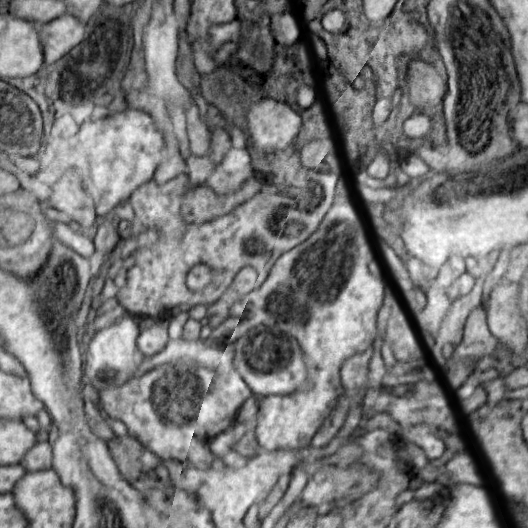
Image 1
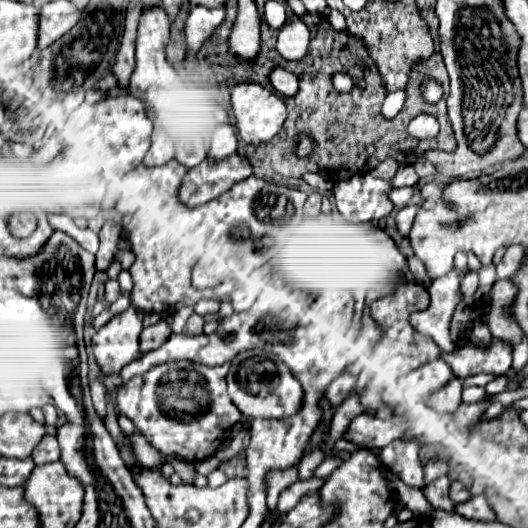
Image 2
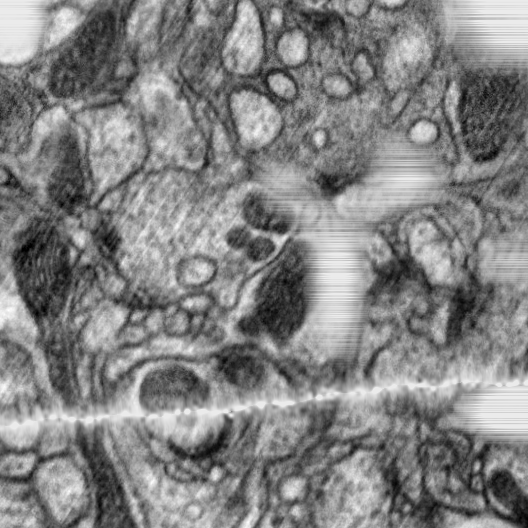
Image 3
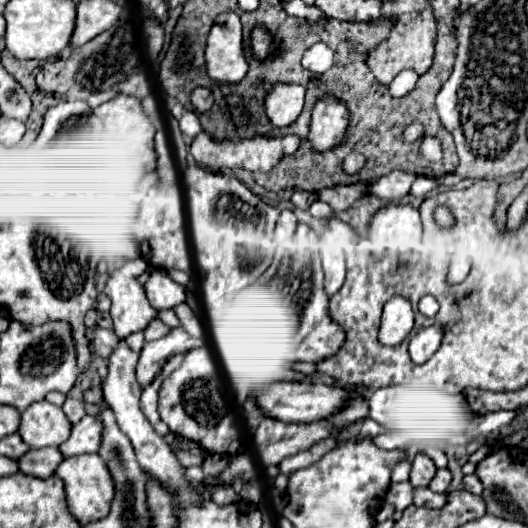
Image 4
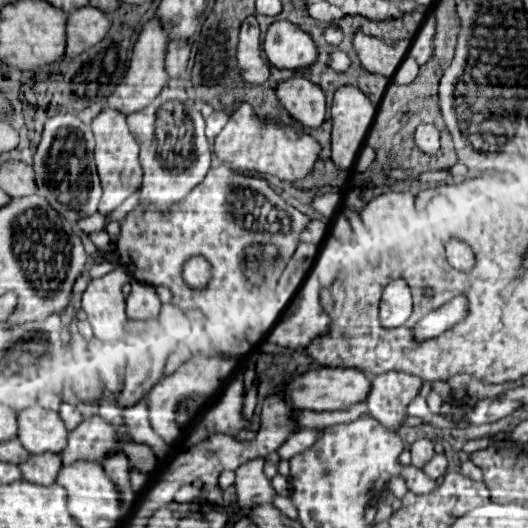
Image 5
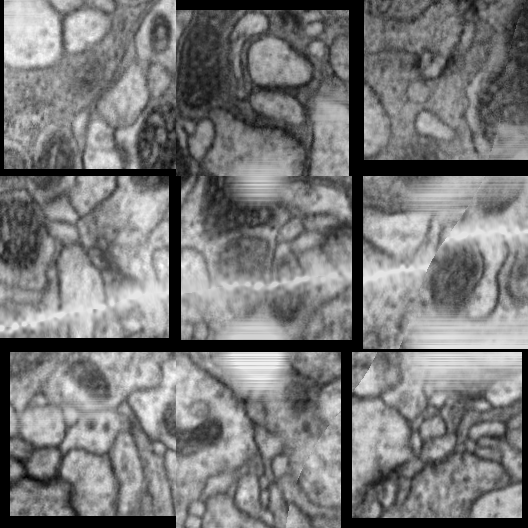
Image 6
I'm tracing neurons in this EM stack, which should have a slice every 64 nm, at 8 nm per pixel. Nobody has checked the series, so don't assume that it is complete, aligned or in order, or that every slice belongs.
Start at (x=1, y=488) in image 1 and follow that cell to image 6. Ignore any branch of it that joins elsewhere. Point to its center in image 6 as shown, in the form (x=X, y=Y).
(x=46, y=463)

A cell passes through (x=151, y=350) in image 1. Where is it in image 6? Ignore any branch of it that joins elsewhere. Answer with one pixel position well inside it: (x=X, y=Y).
(x=110, y=332)

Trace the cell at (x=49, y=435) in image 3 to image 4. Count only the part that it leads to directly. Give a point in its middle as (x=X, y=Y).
(x=87, y=436)

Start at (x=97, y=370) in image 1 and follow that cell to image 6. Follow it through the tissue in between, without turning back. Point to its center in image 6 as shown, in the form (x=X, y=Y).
(x=82, y=288)

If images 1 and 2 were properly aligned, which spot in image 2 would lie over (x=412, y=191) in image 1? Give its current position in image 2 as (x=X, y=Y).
(x=420, y=191)

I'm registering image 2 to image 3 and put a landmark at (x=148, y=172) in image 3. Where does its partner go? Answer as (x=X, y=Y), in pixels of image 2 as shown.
(x=148, y=167)

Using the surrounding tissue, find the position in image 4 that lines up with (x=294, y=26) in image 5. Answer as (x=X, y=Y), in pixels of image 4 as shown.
(x=274, y=24)

